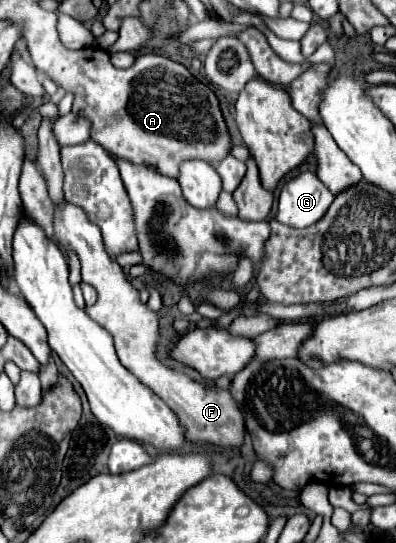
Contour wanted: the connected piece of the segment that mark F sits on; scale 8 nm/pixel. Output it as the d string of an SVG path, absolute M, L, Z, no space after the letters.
M73 204L55 208L55 240L63 250L73 248L77 252L81 260L83 282L91 284L99 294L97 302L91 308L85 308L85 312L113 336L119 362L143 384L147 384L173 412L177 412L181 424L187 428L187 440L239 448L245 440L245 420L233 396L213 384L197 384L185 374L175 372L157 360L155 346L159 340L159 316L139 300L139 290L127 282L121 266L109 258L103 248L99 228L89 222L81 208Z

